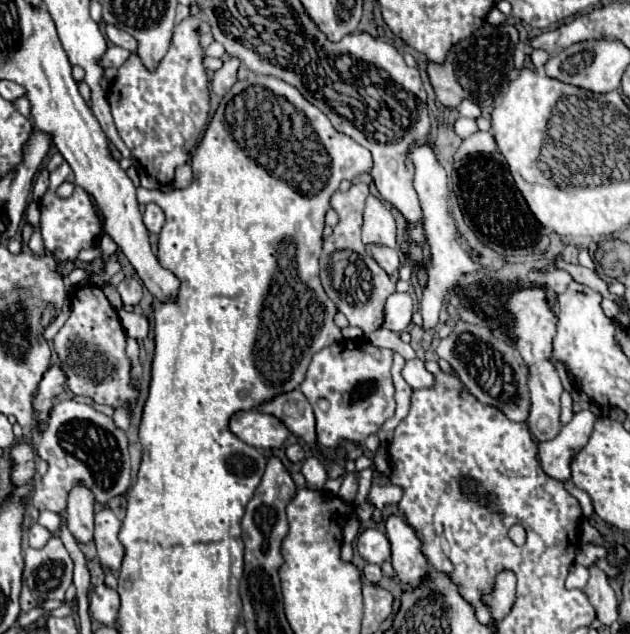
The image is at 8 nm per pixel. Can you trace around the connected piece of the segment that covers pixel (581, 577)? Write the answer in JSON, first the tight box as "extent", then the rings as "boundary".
{"extent":[565,565,589,589],"boundary":[[[573,565],[571,571],[569,571],[569,577],[565,581],[565,587],[567,589],[575,589],[575,587],[583,589],[587,585],[587,579],[589,579],[589,571],[581,565]]]}

